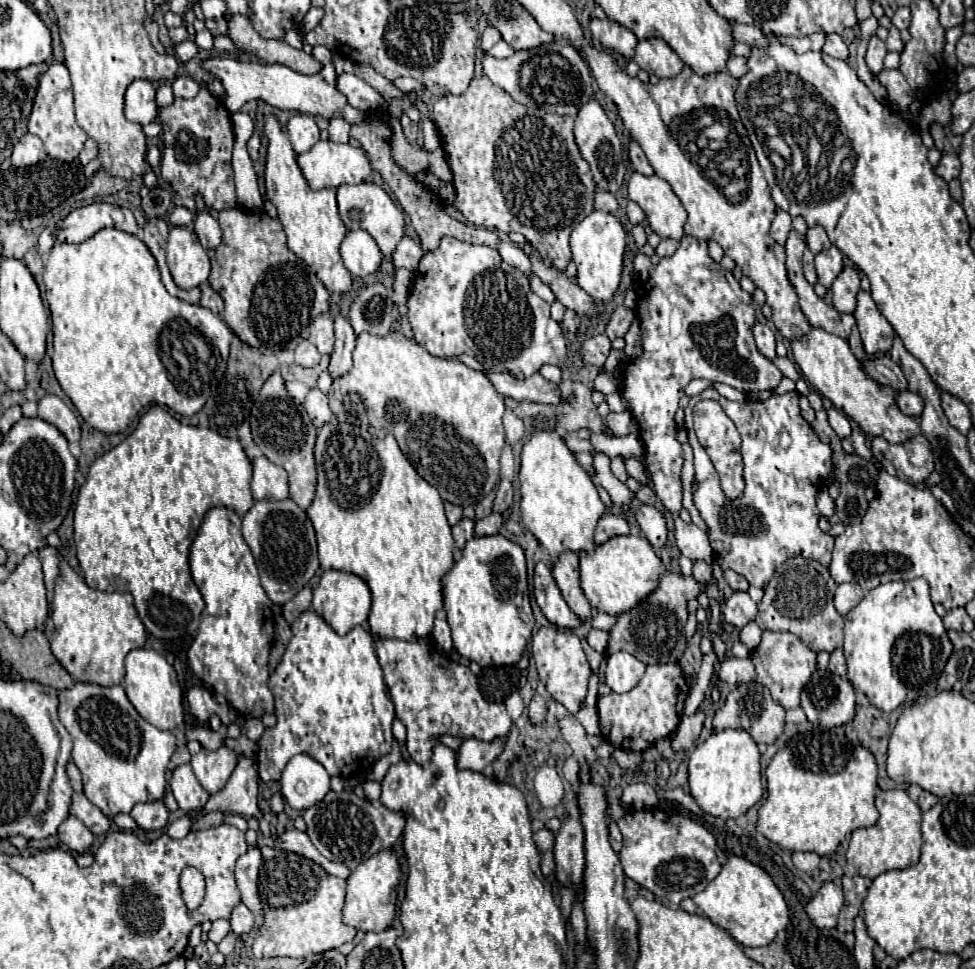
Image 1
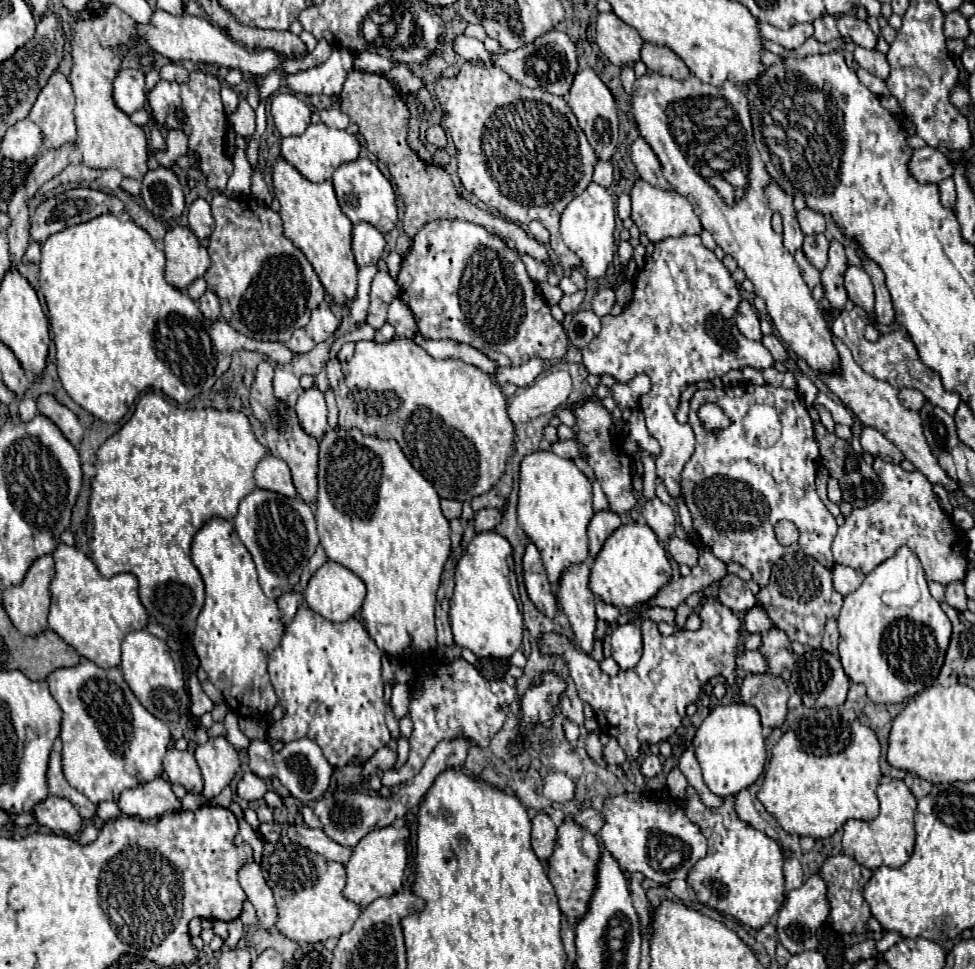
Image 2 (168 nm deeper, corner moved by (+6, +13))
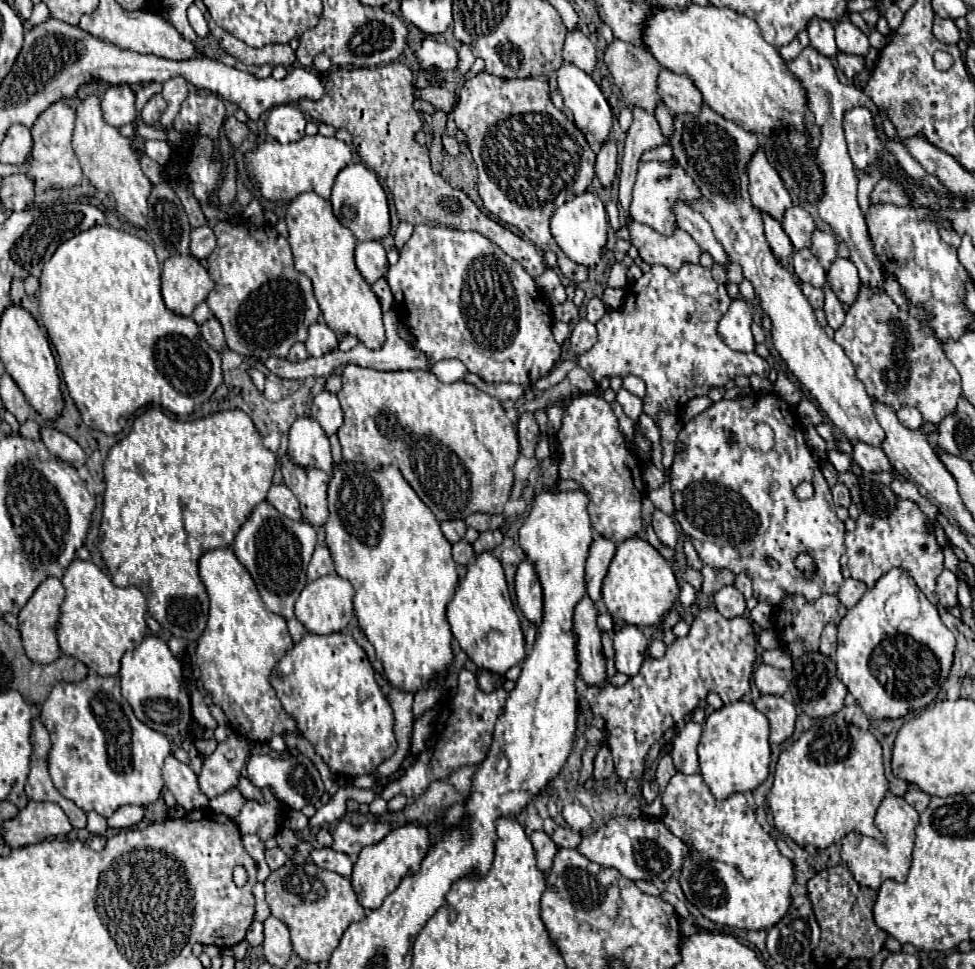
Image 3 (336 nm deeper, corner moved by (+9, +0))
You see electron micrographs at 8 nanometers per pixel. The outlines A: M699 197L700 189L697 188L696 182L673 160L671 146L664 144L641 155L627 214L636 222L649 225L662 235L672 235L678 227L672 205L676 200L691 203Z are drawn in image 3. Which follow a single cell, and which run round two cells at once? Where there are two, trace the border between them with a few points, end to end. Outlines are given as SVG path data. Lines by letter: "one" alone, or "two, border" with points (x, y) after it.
A: two, border (672, 160), (667, 162), (656, 160), (640, 162)

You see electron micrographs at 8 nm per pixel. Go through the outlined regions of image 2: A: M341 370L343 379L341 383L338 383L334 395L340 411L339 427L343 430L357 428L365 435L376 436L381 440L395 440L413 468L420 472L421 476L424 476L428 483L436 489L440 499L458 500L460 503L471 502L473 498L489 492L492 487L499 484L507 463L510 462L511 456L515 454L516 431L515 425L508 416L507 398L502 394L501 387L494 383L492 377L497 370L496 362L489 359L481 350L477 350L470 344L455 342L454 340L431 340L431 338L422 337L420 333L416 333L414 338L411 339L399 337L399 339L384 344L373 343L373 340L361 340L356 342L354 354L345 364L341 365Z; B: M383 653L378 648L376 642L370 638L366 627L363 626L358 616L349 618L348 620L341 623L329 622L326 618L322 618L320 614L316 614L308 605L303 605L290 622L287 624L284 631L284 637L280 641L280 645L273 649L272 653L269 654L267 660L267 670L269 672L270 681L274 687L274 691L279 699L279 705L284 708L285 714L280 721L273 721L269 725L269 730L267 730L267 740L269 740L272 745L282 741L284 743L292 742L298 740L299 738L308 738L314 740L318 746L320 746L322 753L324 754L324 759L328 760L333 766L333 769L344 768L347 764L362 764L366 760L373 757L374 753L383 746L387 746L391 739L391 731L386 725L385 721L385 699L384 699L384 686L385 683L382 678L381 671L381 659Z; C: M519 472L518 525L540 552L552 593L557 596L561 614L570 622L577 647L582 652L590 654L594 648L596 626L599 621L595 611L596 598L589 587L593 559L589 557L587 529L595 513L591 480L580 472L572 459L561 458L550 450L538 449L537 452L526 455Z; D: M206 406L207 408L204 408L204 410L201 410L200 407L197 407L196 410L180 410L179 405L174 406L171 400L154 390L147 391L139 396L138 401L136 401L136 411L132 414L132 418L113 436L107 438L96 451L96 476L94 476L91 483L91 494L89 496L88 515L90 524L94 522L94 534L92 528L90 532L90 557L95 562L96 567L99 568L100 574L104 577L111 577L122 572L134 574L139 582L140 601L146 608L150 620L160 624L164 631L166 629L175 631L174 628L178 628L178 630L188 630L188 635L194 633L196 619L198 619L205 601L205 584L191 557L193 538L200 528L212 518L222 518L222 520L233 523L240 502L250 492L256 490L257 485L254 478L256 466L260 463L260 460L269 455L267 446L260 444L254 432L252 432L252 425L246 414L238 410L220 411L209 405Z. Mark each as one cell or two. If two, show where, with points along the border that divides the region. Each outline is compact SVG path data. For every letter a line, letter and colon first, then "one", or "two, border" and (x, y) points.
A: two, border (411, 339), (429, 355), (437, 359), (461, 359), (466, 363), (479, 367), (491, 376)
B: one
C: two, border (589, 558), (568, 567), (562, 573), (559, 578), (557, 597)
D: one

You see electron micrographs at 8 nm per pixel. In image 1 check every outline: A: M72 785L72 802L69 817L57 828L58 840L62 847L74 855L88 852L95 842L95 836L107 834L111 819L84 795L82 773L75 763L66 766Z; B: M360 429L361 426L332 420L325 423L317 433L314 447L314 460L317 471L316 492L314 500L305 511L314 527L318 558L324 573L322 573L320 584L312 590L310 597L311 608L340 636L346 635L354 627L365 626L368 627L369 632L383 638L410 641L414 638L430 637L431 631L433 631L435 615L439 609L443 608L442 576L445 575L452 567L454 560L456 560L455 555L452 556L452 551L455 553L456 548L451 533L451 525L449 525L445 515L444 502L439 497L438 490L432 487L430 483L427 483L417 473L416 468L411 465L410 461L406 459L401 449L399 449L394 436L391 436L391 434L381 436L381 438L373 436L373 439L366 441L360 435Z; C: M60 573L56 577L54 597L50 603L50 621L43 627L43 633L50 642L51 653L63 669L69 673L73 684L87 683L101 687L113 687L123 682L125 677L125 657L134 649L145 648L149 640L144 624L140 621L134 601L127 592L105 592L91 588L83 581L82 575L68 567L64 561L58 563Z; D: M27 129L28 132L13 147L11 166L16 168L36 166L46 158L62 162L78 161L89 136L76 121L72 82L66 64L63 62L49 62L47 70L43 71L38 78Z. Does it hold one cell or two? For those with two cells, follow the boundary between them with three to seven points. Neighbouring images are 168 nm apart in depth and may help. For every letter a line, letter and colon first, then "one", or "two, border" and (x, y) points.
A: two, border (70, 814), (73, 814), (94, 836)
B: two, border (324, 570), (336, 568), (353, 572), (367, 584), (370, 591), (368, 626)
C: one
D: two, border (27, 132), (33, 133), (42, 142), (43, 148), (49, 157)

